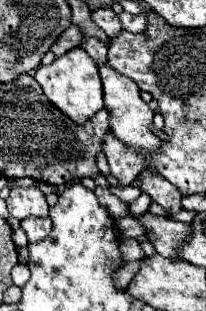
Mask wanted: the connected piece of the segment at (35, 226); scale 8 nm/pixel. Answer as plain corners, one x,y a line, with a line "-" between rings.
46,217
46,219
24,219
20,223
20,227
24,229
24,233
28,235
28,241
30,243
36,243
40,239
44,239
50,229
52,229
52,221

